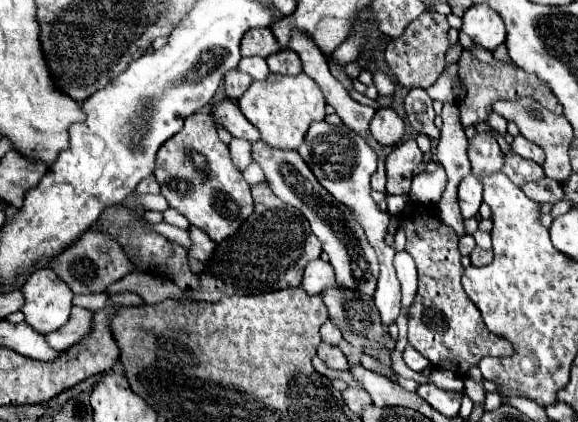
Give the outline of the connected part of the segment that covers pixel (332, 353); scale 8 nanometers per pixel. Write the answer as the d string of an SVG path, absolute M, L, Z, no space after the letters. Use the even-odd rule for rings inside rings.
M320 343L320 347L318 347L318 357L320 357L330 369L336 369L336 371L346 371L346 369L348 369L348 359L344 357L344 353L342 353L338 347Z

